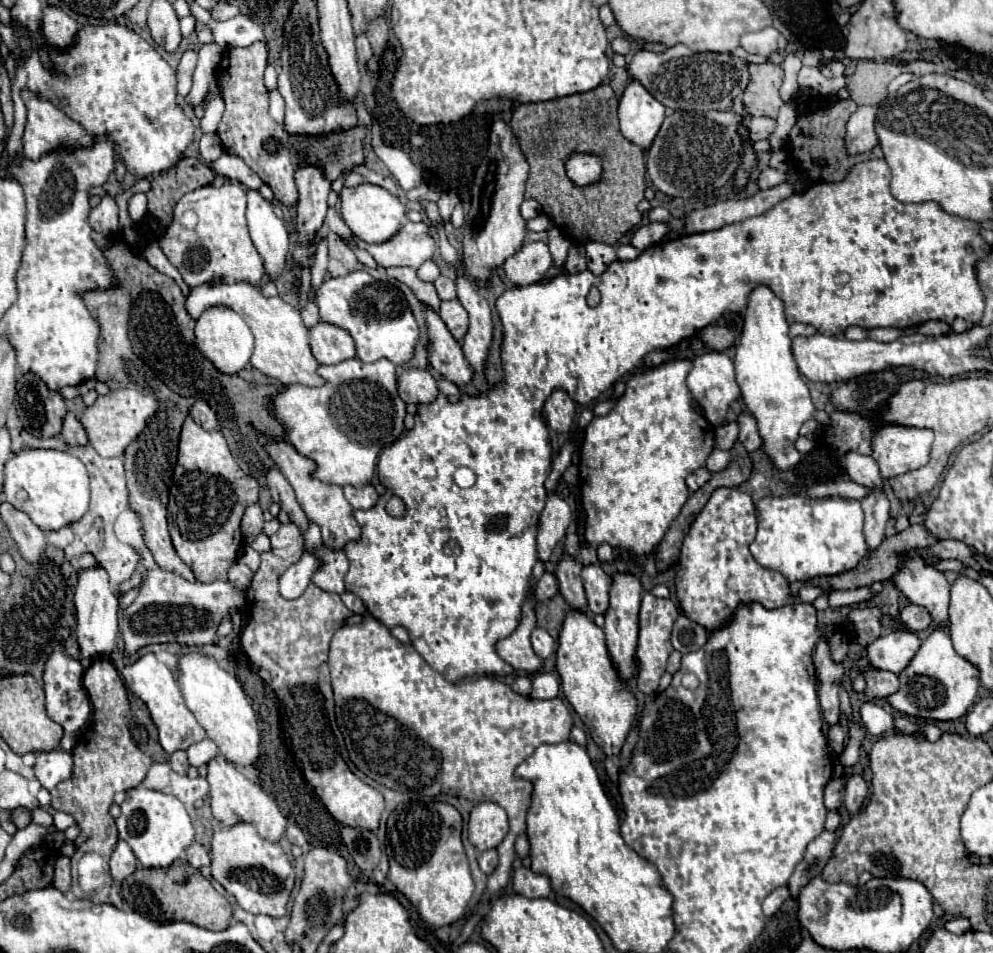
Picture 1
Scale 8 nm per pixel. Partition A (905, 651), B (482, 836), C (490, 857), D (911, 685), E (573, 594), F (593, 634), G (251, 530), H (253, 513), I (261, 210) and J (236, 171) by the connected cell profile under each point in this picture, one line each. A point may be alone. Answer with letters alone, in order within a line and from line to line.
A
B
C
D
E
F
G H
I
J

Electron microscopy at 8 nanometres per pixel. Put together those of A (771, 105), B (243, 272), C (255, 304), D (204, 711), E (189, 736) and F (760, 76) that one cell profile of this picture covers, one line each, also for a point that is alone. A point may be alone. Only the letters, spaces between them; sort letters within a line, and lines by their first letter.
A F
B
C
D
E

